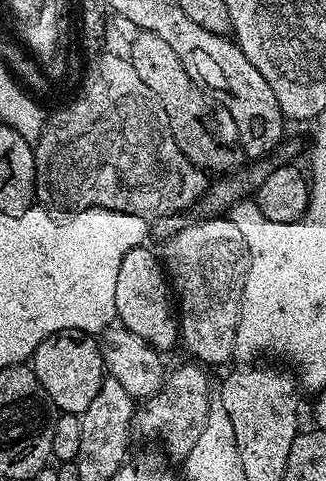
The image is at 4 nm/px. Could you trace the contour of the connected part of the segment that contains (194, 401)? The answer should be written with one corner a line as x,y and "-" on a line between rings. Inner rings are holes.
189,364
180,366
174,374
171,372
162,389
137,406
132,422
133,428
137,432
139,429
146,437
154,437
158,433
163,447
167,449
165,452
171,458
174,456
184,459
192,451
192,447
196,447
196,439
200,439
200,434
204,432
204,423
208,423
212,404
207,370
201,364

